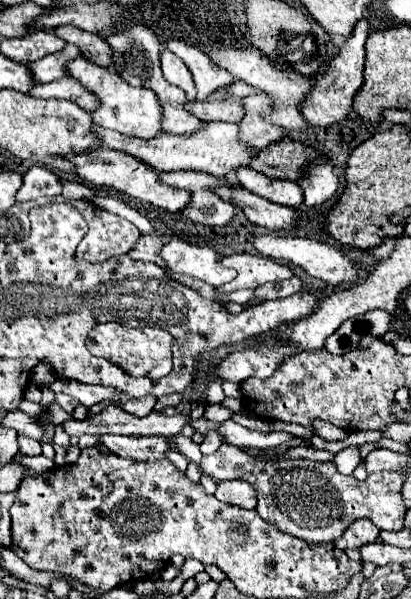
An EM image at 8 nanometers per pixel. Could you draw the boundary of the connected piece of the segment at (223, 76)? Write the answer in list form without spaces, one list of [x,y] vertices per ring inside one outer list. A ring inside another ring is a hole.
[[[175,39],[167,41],[165,47],[173,51],[177,57],[181,57],[185,65],[189,65],[189,71],[193,73],[195,87],[197,87],[197,101],[205,101],[209,93],[215,93],[217,89],[223,89],[225,85],[233,83],[233,77],[229,77],[225,69],[209,61],[209,55],[203,53],[201,49],[185,45],[183,41],[175,41]]]

